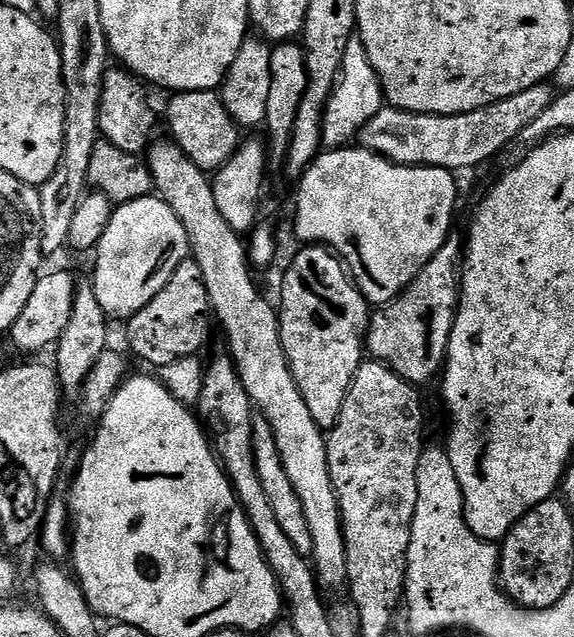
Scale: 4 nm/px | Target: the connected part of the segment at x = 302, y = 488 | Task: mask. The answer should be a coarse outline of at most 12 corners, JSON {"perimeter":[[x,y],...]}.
{"perimeter":[[172,140],[148,165],[200,264],[213,317],[312,536],[319,586],[347,585],[326,434],[213,181]]}

